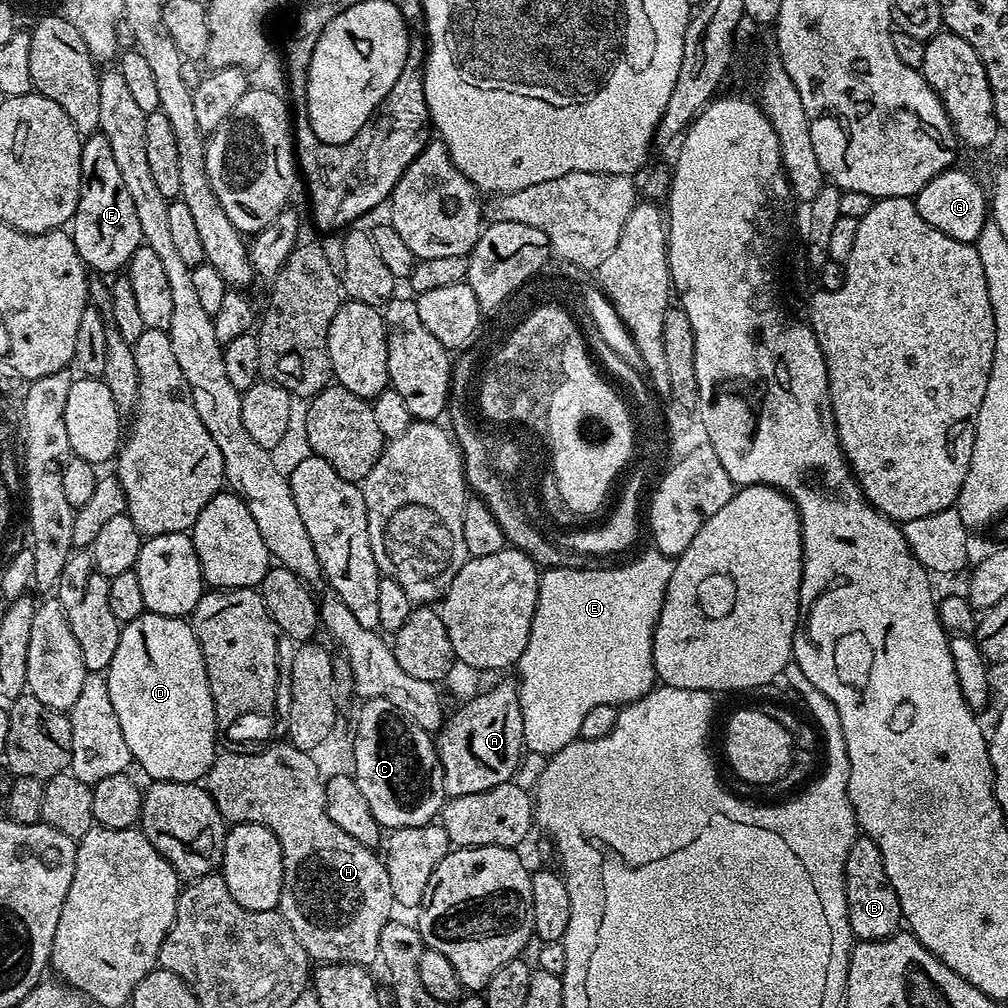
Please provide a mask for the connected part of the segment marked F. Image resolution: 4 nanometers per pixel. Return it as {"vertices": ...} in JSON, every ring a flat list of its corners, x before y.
{"vertices":[[95,132,87,137,81,150,81,188,76,213,70,224,70,235,79,252,80,260,85,267,95,273,108,276,110,272,120,271,131,260,133,253,143,243,140,222,132,197,122,179,119,167,113,157,112,147,107,137,101,132]]}

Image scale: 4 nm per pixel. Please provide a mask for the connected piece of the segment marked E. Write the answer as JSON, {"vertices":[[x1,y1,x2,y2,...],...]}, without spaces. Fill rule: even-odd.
{"vertices":[[649,550,641,554,637,560,621,563,619,568,602,570,601,568,549,568,540,577,540,589,538,590,538,602,534,610,534,622,530,626,530,638,526,642,526,650,522,650,518,661,520,668,520,680,518,687,520,690,520,705,522,706,522,726,524,727,524,746,530,753,537,752,541,758,547,758,552,753,562,750,570,741,577,739,581,735,580,727,584,724,584,719,595,710,599,704,616,704,623,706,633,704,638,698,642,698,647,692,652,691,657,683,658,677,656,667,652,661,652,643,656,633,656,623,662,610,662,602,666,594,666,586,670,582,672,573,673,557,664,556,661,552]]}

